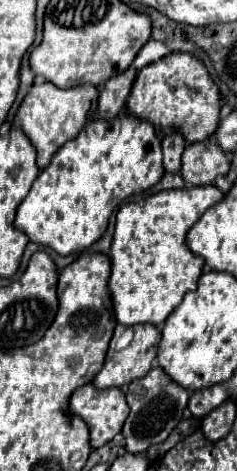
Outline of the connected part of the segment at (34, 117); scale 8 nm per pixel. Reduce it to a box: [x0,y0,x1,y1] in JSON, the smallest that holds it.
[17,81,99,169]

